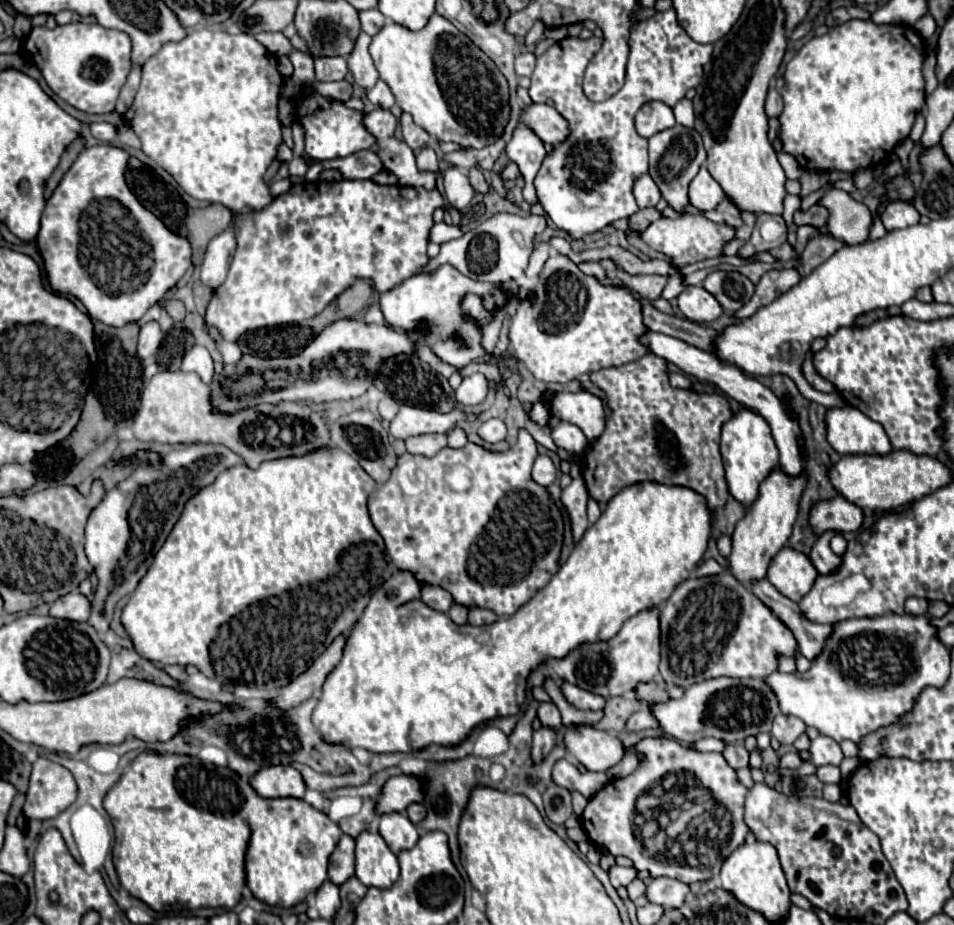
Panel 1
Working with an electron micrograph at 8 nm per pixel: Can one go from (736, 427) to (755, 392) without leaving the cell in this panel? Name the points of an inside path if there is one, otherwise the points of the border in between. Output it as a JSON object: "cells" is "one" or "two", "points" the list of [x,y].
{"cells":"two","points":[[739,407],[753,410],[754,413],[760,414],[769,424],[773,440],[779,449],[778,469]]}

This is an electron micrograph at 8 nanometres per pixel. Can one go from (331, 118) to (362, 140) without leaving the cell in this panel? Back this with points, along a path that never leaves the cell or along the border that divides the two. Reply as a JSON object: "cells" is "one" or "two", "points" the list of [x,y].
{"cells":"one","points":[[344,123]]}

